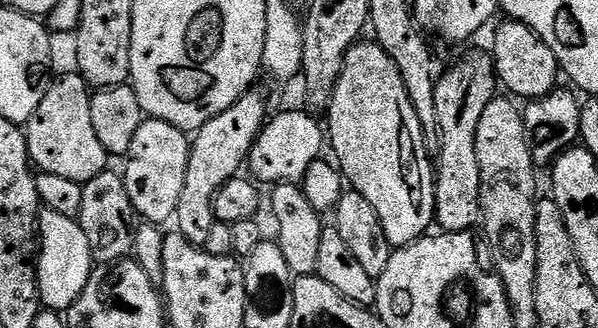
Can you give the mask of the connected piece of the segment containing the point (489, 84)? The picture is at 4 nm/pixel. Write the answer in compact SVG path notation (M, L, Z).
M487 49L472 50L453 70L439 75L434 104L438 108L440 125L440 149L436 175L435 225L446 234L463 234L471 231L472 225L481 221L480 173L478 152L474 148L474 136L478 132L478 120L486 104L498 94L496 64Z

